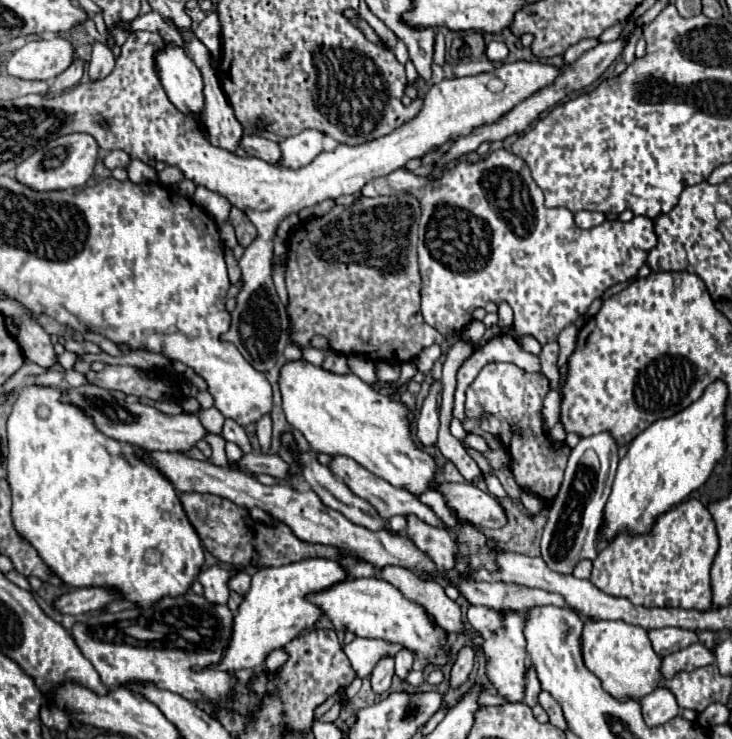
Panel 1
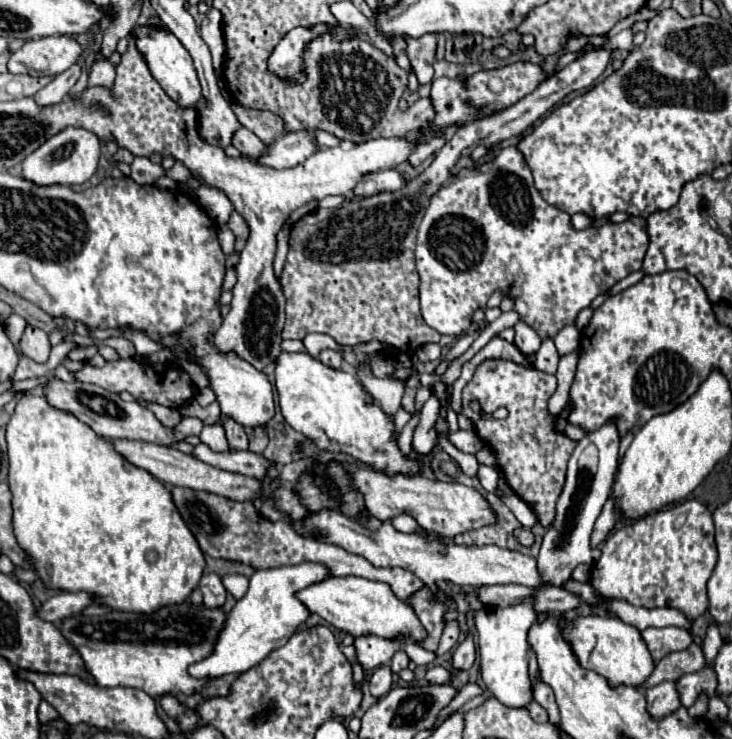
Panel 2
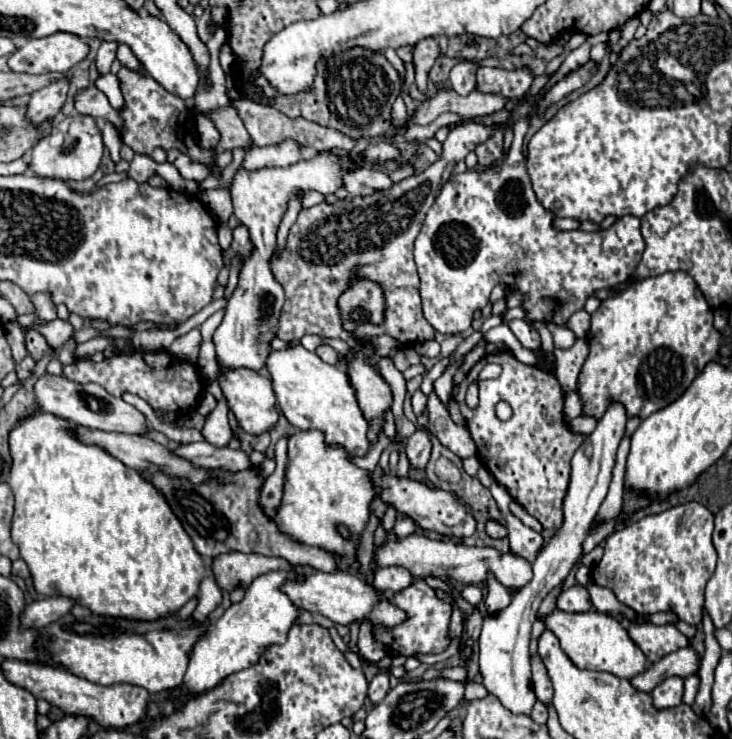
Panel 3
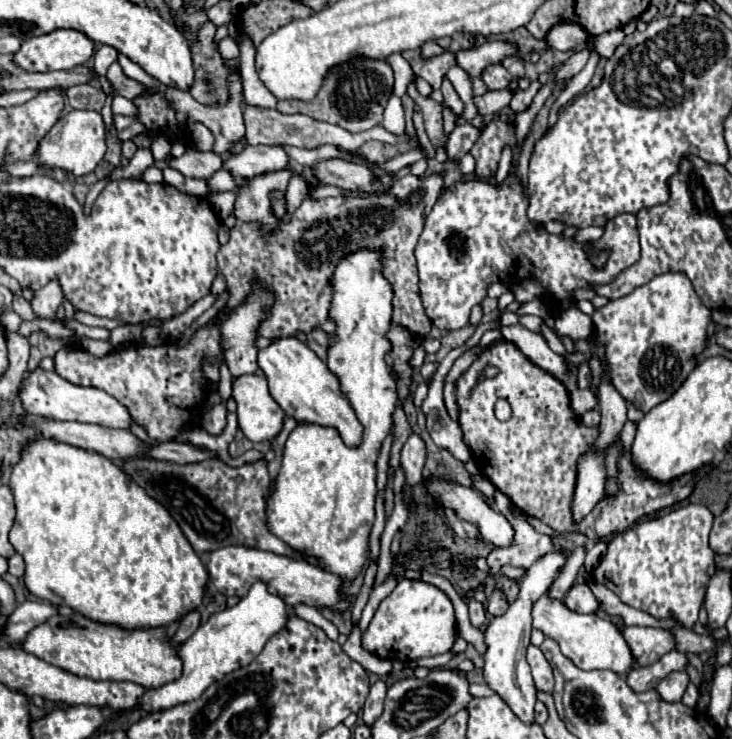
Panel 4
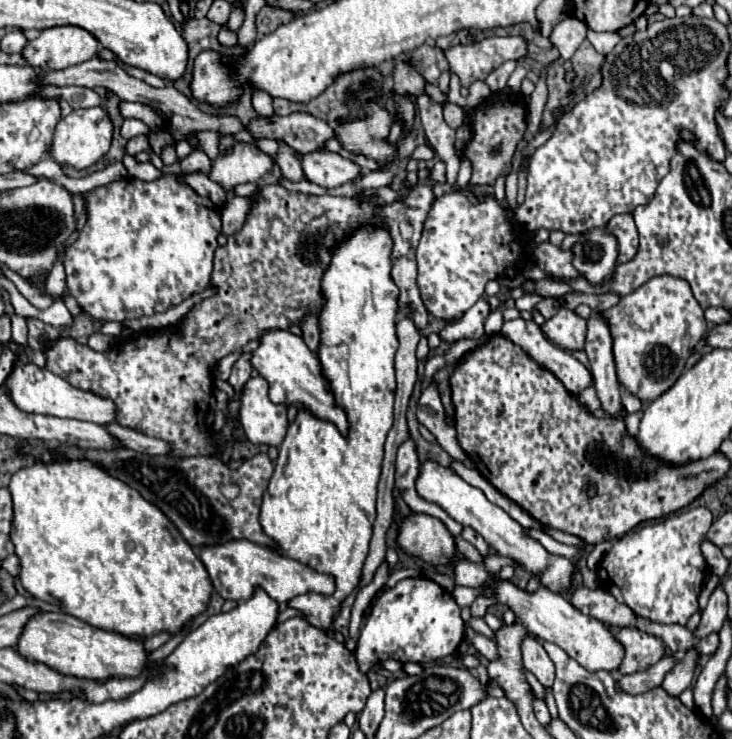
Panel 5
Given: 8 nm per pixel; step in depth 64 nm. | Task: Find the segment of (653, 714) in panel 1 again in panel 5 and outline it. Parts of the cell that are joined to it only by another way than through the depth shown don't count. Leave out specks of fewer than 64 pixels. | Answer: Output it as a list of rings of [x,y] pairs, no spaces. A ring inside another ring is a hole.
[[[688,650],[684,658],[678,660],[676,666],[670,670],[670,674],[666,674],[662,686],[670,696],[680,696],[680,692],[692,684],[692,676],[694,676],[698,658],[700,658],[698,650]]]

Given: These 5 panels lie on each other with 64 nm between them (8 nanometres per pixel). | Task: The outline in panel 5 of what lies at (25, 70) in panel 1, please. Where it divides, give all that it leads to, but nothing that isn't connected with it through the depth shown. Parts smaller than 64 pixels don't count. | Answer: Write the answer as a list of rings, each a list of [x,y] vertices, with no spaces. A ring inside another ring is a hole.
[[[56,26],[44,30],[24,48],[30,66],[62,70],[86,62],[98,54],[98,40],[80,26]]]

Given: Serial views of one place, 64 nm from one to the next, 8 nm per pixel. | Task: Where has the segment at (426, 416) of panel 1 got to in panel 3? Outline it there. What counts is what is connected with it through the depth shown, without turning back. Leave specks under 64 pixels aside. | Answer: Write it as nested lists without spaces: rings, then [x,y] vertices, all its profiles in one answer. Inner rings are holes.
[[[416,430],[408,440],[406,440],[406,456],[410,462],[410,468],[424,468],[430,458],[430,448],[432,442],[424,430]]]

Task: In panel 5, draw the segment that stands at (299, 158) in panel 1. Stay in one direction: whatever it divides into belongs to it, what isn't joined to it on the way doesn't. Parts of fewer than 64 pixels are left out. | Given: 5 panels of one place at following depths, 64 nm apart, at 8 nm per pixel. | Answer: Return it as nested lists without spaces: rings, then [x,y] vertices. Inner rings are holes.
[[[236,142],[230,154],[220,154],[212,160],[208,178],[224,190],[234,190],[244,182],[258,182],[272,168],[272,156],[260,152],[254,144]]]

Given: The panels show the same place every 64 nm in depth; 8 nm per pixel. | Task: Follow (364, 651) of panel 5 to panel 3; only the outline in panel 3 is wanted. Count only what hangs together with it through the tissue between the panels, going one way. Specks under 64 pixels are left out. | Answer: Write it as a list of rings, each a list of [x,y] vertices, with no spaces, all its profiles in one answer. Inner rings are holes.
[[[414,578],[414,586],[408,586],[406,590],[400,590],[390,598],[394,606],[398,606],[402,612],[406,612],[406,622],[402,626],[394,626],[394,630],[372,630],[374,640],[382,642],[388,650],[388,656],[416,656],[416,654],[440,654],[448,648],[450,636],[450,616],[452,606],[436,596],[436,590],[430,588],[422,578]]]

